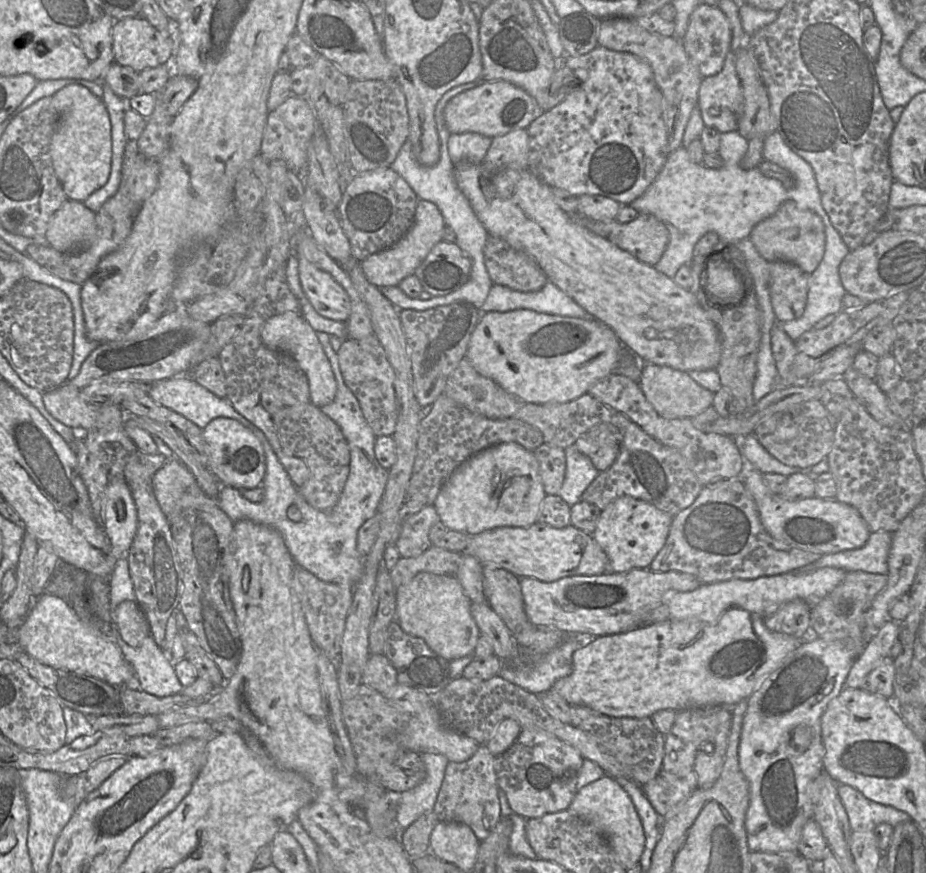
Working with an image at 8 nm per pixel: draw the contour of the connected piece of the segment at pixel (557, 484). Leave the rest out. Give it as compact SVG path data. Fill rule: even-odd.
M543 443L533 453L539 463L539 473L546 495L558 495L565 477L565 450Z

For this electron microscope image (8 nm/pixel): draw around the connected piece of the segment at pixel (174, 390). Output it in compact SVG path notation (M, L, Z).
M188 374L152 383L148 395L157 404L179 413L201 429L218 417L239 422L244 418L226 399L217 397Z

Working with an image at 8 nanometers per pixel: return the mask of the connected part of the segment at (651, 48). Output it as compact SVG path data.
M611 17L601 20L598 46L634 54L651 66L655 82L663 96L662 113L667 128L668 155L683 146L685 129L693 110L697 107L698 92L703 79L688 58L683 40L675 36L652 34L638 25L634 18Z

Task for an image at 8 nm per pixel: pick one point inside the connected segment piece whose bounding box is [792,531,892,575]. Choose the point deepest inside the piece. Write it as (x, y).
(872, 557)

